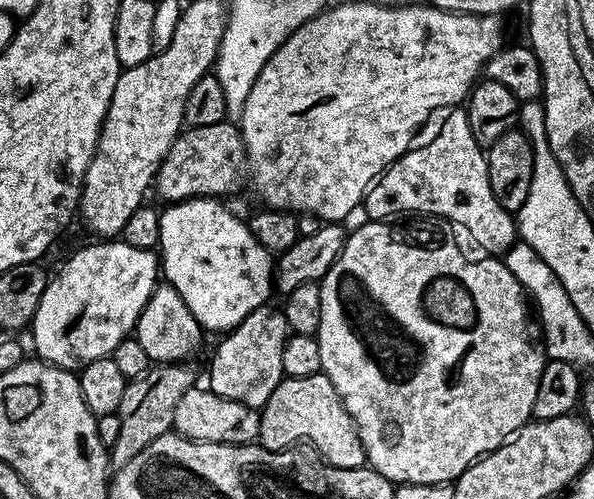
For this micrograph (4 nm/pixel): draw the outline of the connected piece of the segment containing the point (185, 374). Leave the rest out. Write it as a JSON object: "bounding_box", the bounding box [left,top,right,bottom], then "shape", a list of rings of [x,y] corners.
{"bounding_box":[109,362,196,468],"shape":[[[185,362],[154,365],[139,379],[127,382],[124,398],[120,400],[120,409],[116,413],[120,417],[120,437],[116,437],[113,447],[109,448],[111,468],[128,465],[128,461],[132,461],[140,449],[156,441],[156,437],[171,434],[176,404],[196,383],[193,369],[186,366],[190,365]]]}

